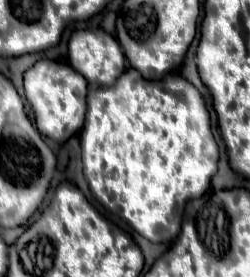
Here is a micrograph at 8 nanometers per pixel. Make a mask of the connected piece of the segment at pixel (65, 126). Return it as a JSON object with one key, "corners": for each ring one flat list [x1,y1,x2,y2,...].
{"corners":[[41,59,25,73,25,97,35,113,35,123,41,135,65,143,83,127,85,119,85,97,87,97,87,81,83,75,75,73,69,65]]}

